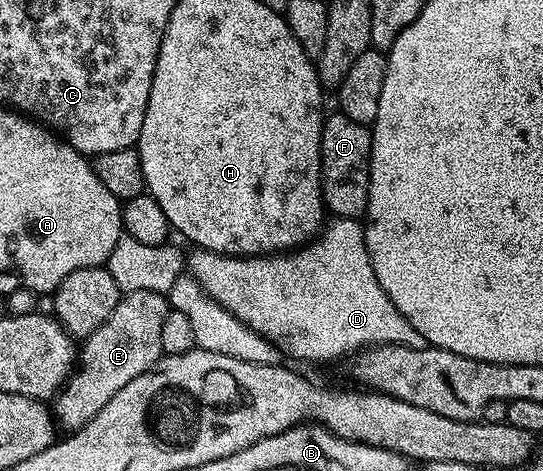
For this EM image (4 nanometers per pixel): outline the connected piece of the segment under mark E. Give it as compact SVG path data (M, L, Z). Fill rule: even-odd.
M138 290L121 295L114 314L94 334L83 337L78 348L78 367L54 397L54 419L61 429L75 430L90 422L126 382L134 382L138 374L146 374L158 363L162 355L162 321L168 311L169 297L165 293Z

